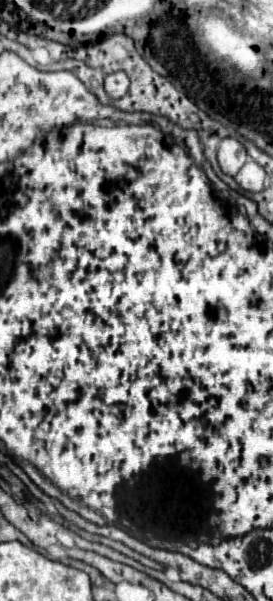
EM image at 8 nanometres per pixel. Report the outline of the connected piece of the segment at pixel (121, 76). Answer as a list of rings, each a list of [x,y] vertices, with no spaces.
[[[124,71],[110,73],[110,75],[106,75],[106,81],[104,81],[106,93],[108,93],[112,99],[120,99],[122,95],[126,95],[128,85],[130,85],[130,79],[128,79],[128,75],[126,75]]]

